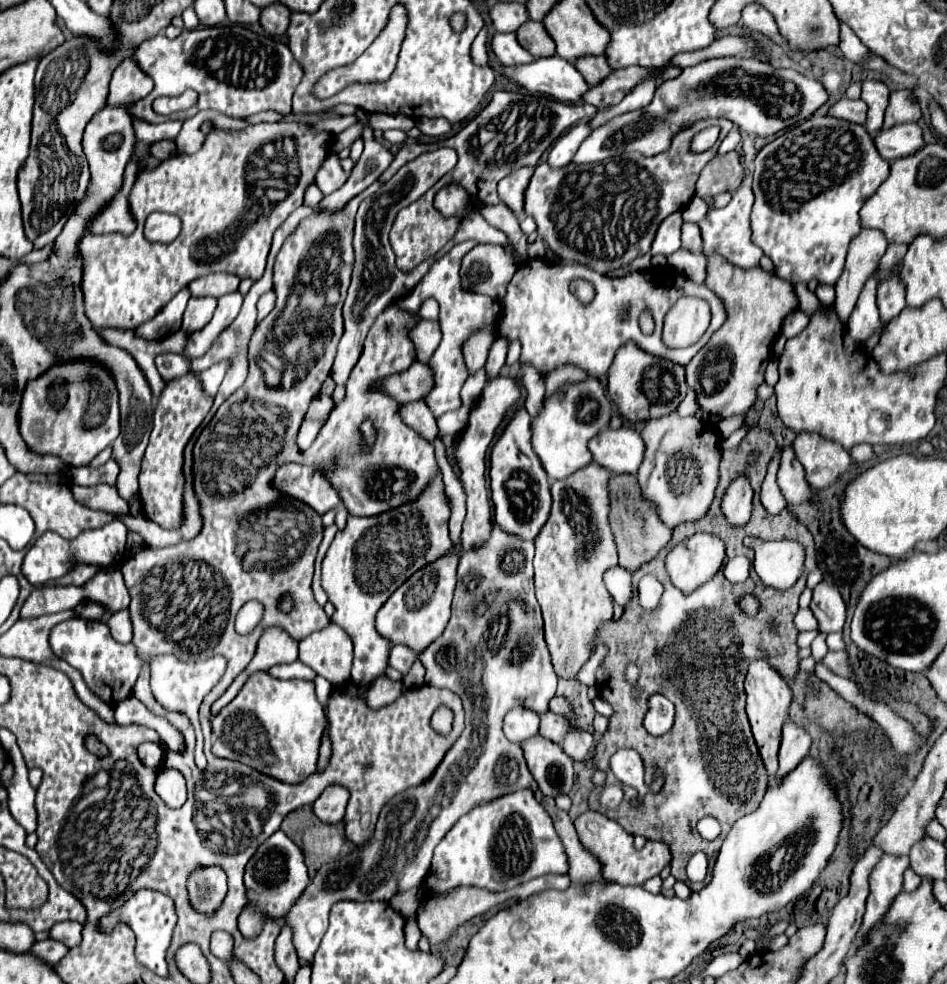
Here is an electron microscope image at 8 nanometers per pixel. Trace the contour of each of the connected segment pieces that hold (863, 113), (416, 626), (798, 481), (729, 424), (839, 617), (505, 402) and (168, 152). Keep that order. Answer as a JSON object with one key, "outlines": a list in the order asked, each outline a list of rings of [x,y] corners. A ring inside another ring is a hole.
{"outlines":[[[[841,99],[837,105],[831,107],[829,115],[837,117],[837,119],[845,119],[845,121],[851,121],[851,123],[859,123],[863,125],[867,121],[867,105],[857,99],[857,101],[849,101],[849,99]]],[[[449,553],[417,573],[413,573],[389,599],[387,603],[379,609],[375,627],[379,635],[387,637],[391,645],[407,645],[411,647],[417,655],[421,655],[427,645],[431,645],[447,627],[449,617],[451,617],[451,599],[455,591],[455,569],[457,569],[459,557],[455,553]]],[[[793,447],[781,451],[777,485],[781,487],[781,493],[787,499],[787,503],[807,503],[811,499],[811,487],[805,481],[803,465],[795,459]]],[[[731,417],[731,419],[723,419],[717,423],[717,431],[723,439],[727,439],[731,433],[735,433],[739,427],[743,425],[743,417]]],[[[819,583],[813,591],[813,605],[811,611],[815,619],[819,621],[819,631],[821,633],[835,633],[843,631],[845,623],[845,601],[841,599],[841,593],[837,587]]],[[[495,377],[481,393],[477,405],[471,409],[471,417],[469,417],[469,425],[463,429],[463,437],[457,449],[457,465],[461,469],[461,479],[465,485],[465,493],[467,493],[467,517],[463,523],[463,533],[461,533],[461,541],[463,541],[463,549],[475,549],[479,547],[489,531],[489,517],[491,517],[491,507],[489,507],[489,497],[487,497],[487,487],[485,487],[485,453],[489,443],[493,441],[495,429],[499,427],[499,423],[503,421],[505,413],[509,407],[513,407],[519,399],[519,387],[515,385],[515,381],[511,377]]],[[[161,141],[161,143],[155,143],[151,147],[151,155],[157,159],[167,159],[167,157],[175,155],[175,151],[177,151],[175,141]]]]}

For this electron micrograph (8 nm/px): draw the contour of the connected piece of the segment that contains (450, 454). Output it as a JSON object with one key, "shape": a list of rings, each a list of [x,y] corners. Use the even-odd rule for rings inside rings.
{"shape":[[[460,433],[443,436],[442,440],[446,446],[445,454],[446,454],[447,460],[455,473],[455,477],[457,477],[457,479],[460,480],[459,479],[460,471],[458,470],[458,468],[454,463],[454,452],[460,440]]]}

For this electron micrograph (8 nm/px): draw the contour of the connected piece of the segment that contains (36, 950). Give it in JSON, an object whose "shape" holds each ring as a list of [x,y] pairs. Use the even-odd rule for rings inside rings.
{"shape":[[[45,939],[45,941],[37,941],[35,945],[31,945],[31,949],[27,953],[31,953],[33,957],[45,961],[45,963],[59,963],[65,955],[67,955],[67,947],[63,943],[57,943],[53,939]]]}

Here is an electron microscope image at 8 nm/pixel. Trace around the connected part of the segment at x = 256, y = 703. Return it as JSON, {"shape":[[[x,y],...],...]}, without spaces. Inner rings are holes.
{"shape":[[[259,671],[251,675],[243,685],[243,689],[239,691],[239,695],[215,715],[213,755],[239,761],[285,783],[301,783],[307,775],[311,775],[317,769],[317,757],[325,727],[327,727],[327,719],[323,713],[323,705],[315,697],[313,681],[297,681],[297,679],[281,681],[267,675],[267,671]]]}

